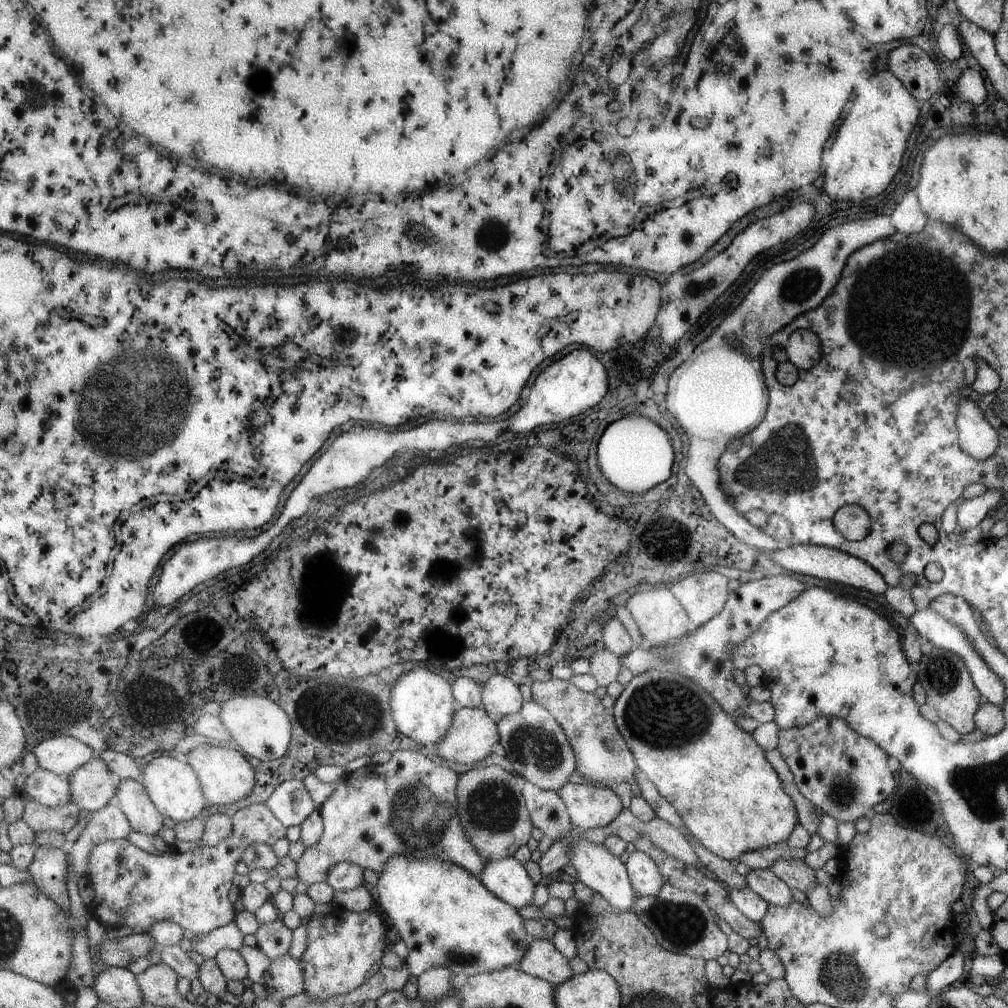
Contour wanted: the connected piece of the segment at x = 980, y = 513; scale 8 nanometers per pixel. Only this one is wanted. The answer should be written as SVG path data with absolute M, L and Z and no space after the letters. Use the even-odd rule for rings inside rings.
M986 489L977 497L963 500L957 508L958 530L977 527L988 515L993 514L1004 492L1003 489Z

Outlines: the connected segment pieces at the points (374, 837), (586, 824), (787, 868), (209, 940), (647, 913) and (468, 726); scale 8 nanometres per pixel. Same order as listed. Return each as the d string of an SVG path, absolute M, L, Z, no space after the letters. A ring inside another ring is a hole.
M395 750L384 763L368 763L346 773L334 784L331 794L318 808L323 824L322 833L311 846L304 847L301 856L295 860L295 878L307 885L323 882L327 870L337 862L353 863L360 869L369 868L379 874L387 858L394 855L412 856L413 859L438 856L441 861L456 865L477 877L483 871L485 862L465 837L457 817L458 779L459 774L453 770L436 766L432 757L413 750Z
M567 782L556 794L567 808L570 824L579 830L605 827L623 809L619 798L605 786Z
M779 860L771 864L770 870L789 889L794 889L804 894L811 891L817 884L815 872L809 869L802 860Z
M231 921L207 934L193 936L190 941L193 951L201 954L204 959L213 959L217 952L223 948L239 950L243 945L243 937L244 935L237 930L237 926Z
M664 884L655 897L638 896L632 912L665 951L688 955L705 962L717 959L728 949L728 936L719 930L714 913L707 907L701 896L690 891L675 889Z
M457 706L446 736L437 743L437 756L455 763L473 764L491 753L491 746L499 741L496 724L483 709Z

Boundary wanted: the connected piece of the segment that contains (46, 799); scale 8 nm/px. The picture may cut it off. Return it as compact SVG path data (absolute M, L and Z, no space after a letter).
M38 768L26 776L21 792L43 806L59 806L69 801L69 781L66 777Z

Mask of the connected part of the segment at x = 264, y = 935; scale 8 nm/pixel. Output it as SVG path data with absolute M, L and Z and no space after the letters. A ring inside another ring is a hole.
M275 918L269 924L259 924L254 935L256 946L270 961L285 956L292 940L292 930L289 930L280 918Z

